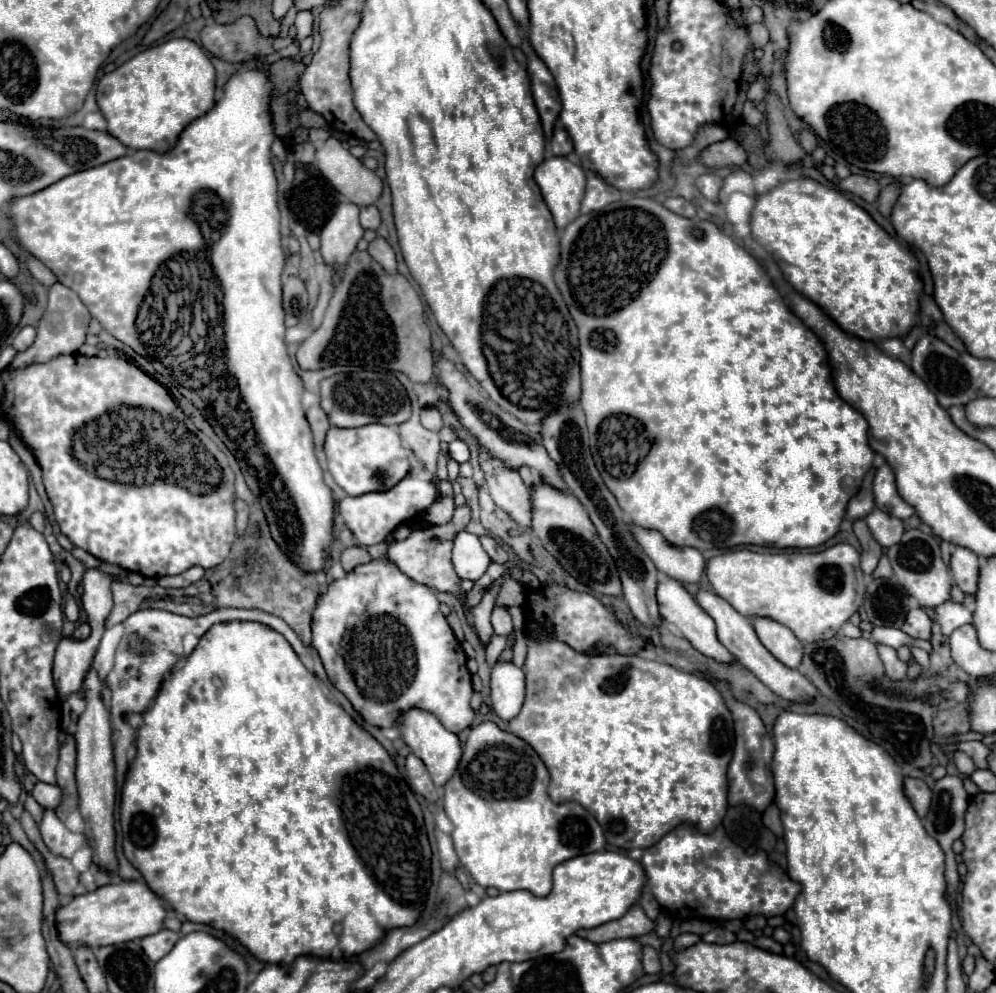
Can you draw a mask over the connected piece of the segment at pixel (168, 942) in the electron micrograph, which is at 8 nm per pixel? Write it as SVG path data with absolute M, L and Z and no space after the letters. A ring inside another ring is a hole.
M160 930L156 934L150 934L146 938L142 938L142 948L144 948L144 954L156 962L160 958L164 958L176 944L176 940L180 938L178 932L172 932L172 930Z

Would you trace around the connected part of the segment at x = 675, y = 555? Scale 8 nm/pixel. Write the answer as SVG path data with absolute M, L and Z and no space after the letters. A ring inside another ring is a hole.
M640 526L632 528L636 540L656 564L656 568L678 582L700 582L706 568L706 558L696 548L678 548L666 542L666 538L656 530L646 530Z

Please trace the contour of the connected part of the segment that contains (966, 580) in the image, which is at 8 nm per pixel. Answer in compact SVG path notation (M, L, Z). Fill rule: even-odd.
M956 546L950 558L950 570L954 576L954 582L964 594L974 594L978 588L978 566L980 558L962 546Z

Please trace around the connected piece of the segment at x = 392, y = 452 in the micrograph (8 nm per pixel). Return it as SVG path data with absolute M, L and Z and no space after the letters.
M368 424L360 428L330 428L324 440L324 452L334 482L348 496L390 490L410 470L410 458L400 444L396 428L386 424Z

